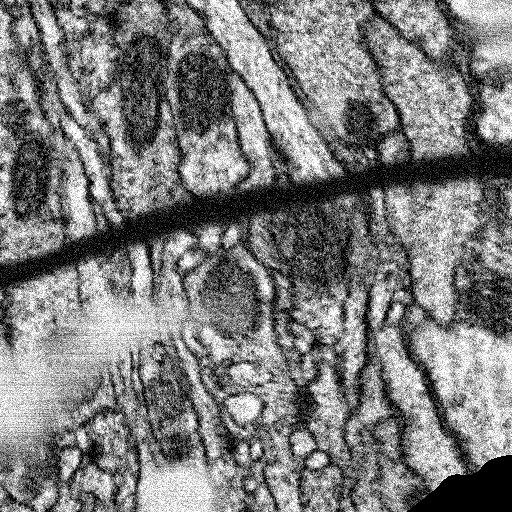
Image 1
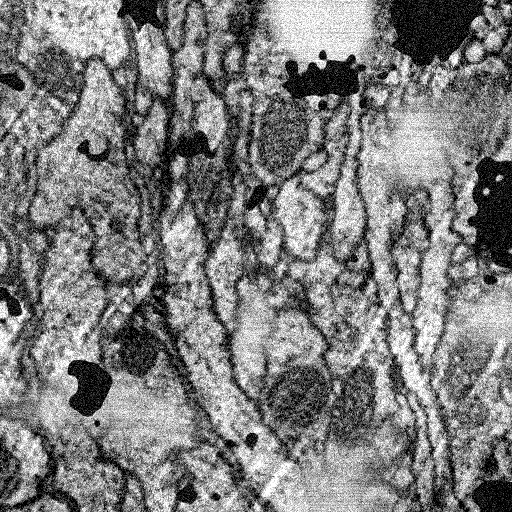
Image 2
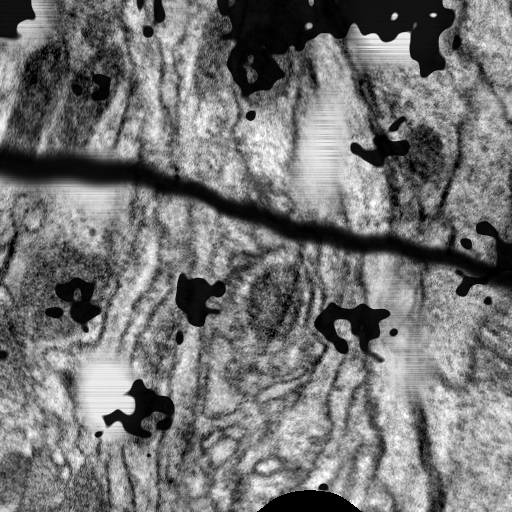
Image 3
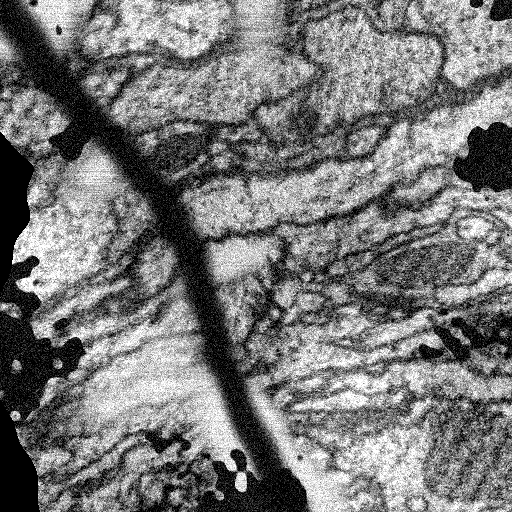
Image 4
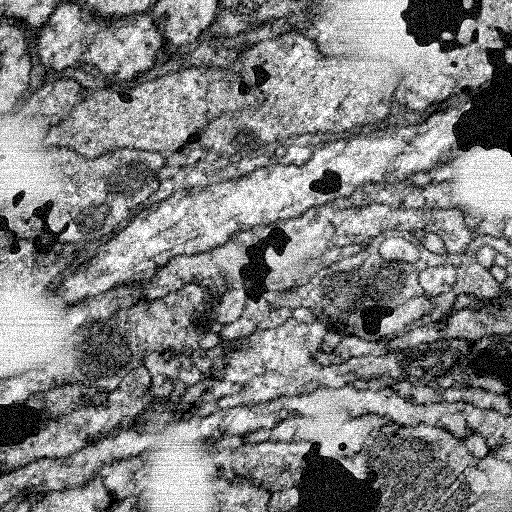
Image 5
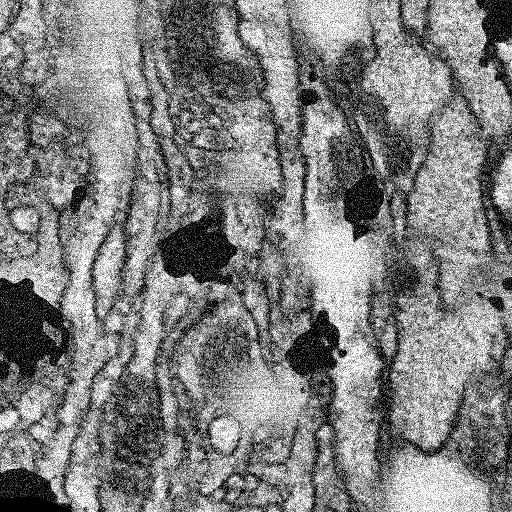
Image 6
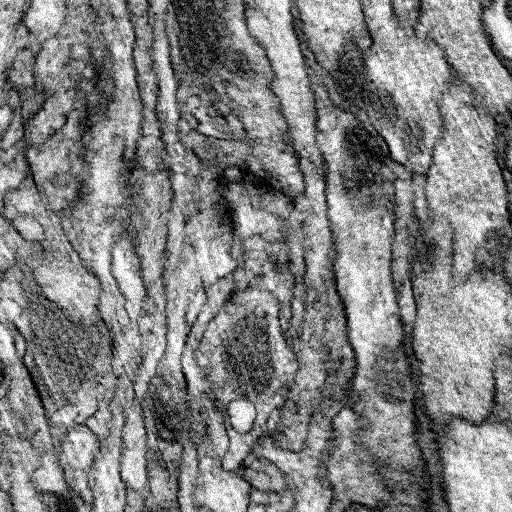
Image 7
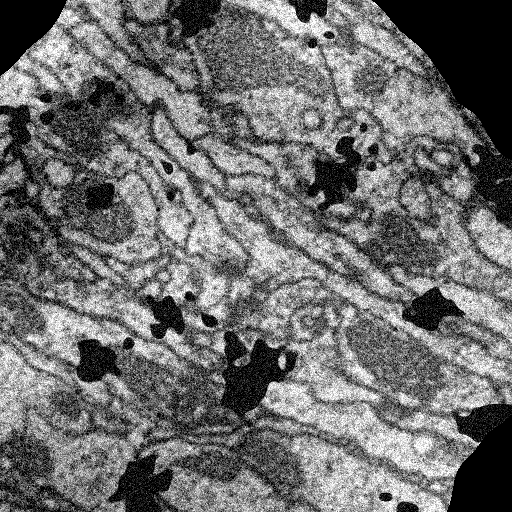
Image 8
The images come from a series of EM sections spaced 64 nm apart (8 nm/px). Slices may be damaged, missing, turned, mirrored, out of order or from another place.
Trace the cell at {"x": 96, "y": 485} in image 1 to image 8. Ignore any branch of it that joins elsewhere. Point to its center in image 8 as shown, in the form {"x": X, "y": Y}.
{"x": 273, "y": 82}

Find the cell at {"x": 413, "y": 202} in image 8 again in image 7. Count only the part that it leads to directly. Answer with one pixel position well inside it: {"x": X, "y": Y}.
{"x": 59, "y": 100}

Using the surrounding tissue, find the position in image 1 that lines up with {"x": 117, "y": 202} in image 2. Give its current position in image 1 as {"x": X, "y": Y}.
{"x": 407, "y": 202}

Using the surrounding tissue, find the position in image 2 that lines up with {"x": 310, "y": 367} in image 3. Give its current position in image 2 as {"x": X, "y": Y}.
{"x": 235, "y": 66}

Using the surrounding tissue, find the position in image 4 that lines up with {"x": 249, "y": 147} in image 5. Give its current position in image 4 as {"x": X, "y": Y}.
{"x": 312, "y": 132}

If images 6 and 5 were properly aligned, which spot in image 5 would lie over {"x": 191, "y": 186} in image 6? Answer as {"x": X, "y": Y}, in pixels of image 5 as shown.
{"x": 219, "y": 376}

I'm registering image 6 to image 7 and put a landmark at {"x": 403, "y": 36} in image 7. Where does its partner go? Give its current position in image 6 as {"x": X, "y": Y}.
{"x": 410, "y": 53}

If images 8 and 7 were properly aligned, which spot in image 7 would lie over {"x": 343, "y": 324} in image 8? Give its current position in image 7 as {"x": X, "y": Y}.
{"x": 197, "y": 91}

